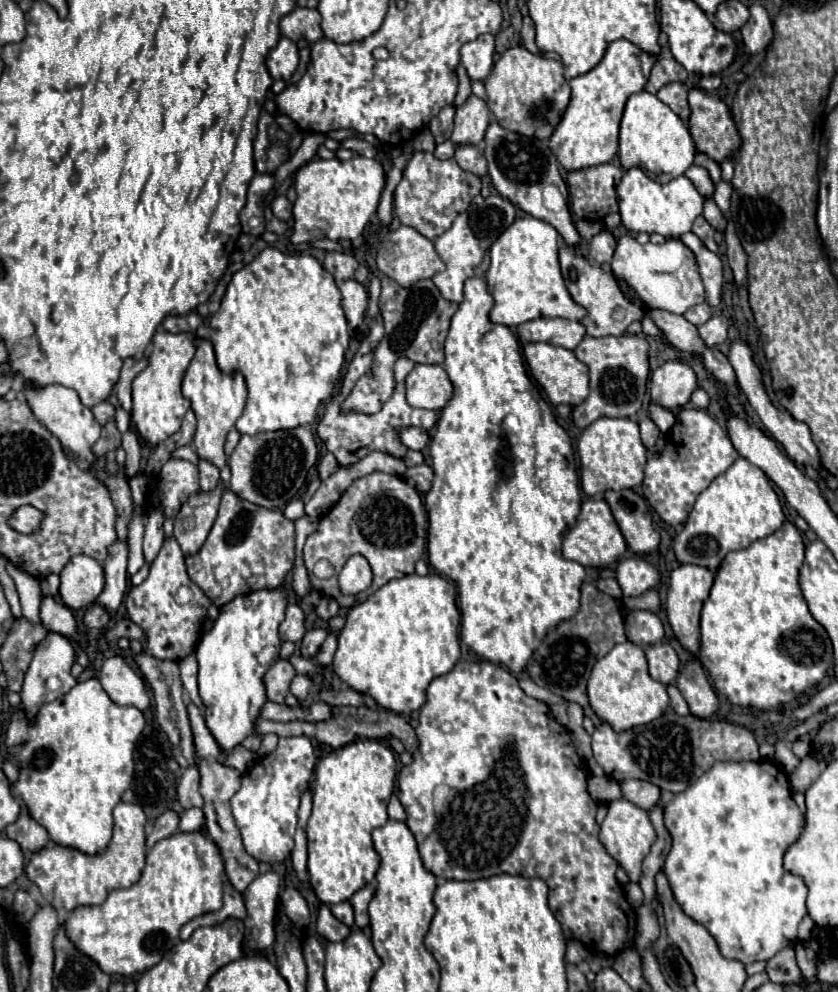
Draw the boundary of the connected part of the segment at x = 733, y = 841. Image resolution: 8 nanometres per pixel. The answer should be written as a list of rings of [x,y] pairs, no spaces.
[[[717,761],[717,765],[713,765],[713,769],[709,769],[709,773],[703,773],[695,785],[691,785],[689,789],[677,793],[673,797],[671,803],[665,805],[665,827],[669,829],[671,837],[673,837],[673,845],[671,851],[665,859],[665,875],[669,879],[669,885],[673,889],[673,895],[677,899],[677,903],[681,905],[681,909],[695,919],[697,923],[701,923],[717,941],[719,951],[723,957],[727,959],[735,959],[741,961],[743,965],[749,965],[753,961],[767,961],[771,959],[777,951],[795,945],[797,939],[797,927],[801,923],[801,919],[807,915],[805,909],[805,897],[807,897],[807,887],[803,883],[803,879],[791,875],[789,871],[783,869],[783,853],[787,851],[789,845],[793,845],[801,833],[801,825],[803,825],[803,817],[799,807],[795,805],[793,797],[791,797],[791,789],[789,789],[789,777],[783,771],[783,767],[779,767],[773,761]]]

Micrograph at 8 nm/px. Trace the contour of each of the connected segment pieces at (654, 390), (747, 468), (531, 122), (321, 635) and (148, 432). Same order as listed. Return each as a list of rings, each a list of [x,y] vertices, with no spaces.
[[[667,361],[651,373],[649,393],[651,401],[667,411],[679,411],[699,387],[695,371],[681,361]]]
[[[739,457],[723,475],[715,477],[713,483],[697,497],[693,511],[689,513],[683,531],[673,541],[673,551],[687,553],[687,561],[717,571],[719,563],[729,551],[739,551],[749,547],[753,541],[775,533],[785,521],[779,497],[769,485],[765,473],[751,465],[747,459]]]
[[[511,47],[499,57],[491,75],[485,79],[485,89],[487,105],[503,129],[537,139],[551,137],[571,97],[571,89],[563,77],[563,63],[549,57],[537,57],[525,47]]]
[[[313,629],[313,631],[307,631],[305,633],[305,637],[301,639],[301,655],[305,657],[305,659],[313,659],[315,657],[315,653],[319,651],[319,647],[321,647],[321,643],[325,641],[325,637],[327,637],[327,629]]]
[[[169,331],[155,333],[149,365],[133,381],[131,421],[139,431],[139,435],[153,445],[165,441],[181,427],[181,421],[189,409],[189,401],[181,395],[181,381],[193,355],[195,345],[191,333],[169,333]]]

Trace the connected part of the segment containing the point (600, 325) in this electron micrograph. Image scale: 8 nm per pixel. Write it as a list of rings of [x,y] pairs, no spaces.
[[[563,245],[559,249],[559,263],[561,263],[561,273],[565,279],[567,291],[571,293],[573,301],[585,307],[587,311],[587,315],[581,321],[587,329],[587,335],[591,337],[623,335],[629,323],[643,319],[643,311],[637,305],[633,305],[629,299],[625,299],[621,289],[617,289],[617,283],[611,277],[609,269],[603,269],[601,265],[595,265],[585,257],[577,257],[575,249],[569,245]]]

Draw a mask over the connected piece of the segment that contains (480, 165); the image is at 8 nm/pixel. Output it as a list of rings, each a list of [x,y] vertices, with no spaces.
[[[457,145],[455,147],[455,161],[461,165],[461,169],[483,177],[487,173],[487,161],[483,151],[477,145]]]

